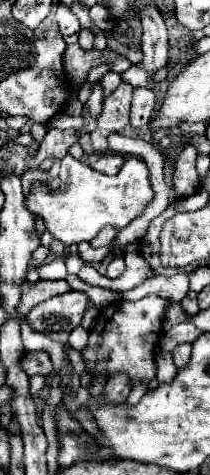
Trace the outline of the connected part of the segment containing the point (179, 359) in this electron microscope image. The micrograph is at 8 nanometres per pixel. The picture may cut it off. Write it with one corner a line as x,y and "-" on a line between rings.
180,344
174,352
172,352
172,356
174,356
174,366
180,370
182,366
186,366
186,362
190,362
190,350
192,350
192,346
190,344

